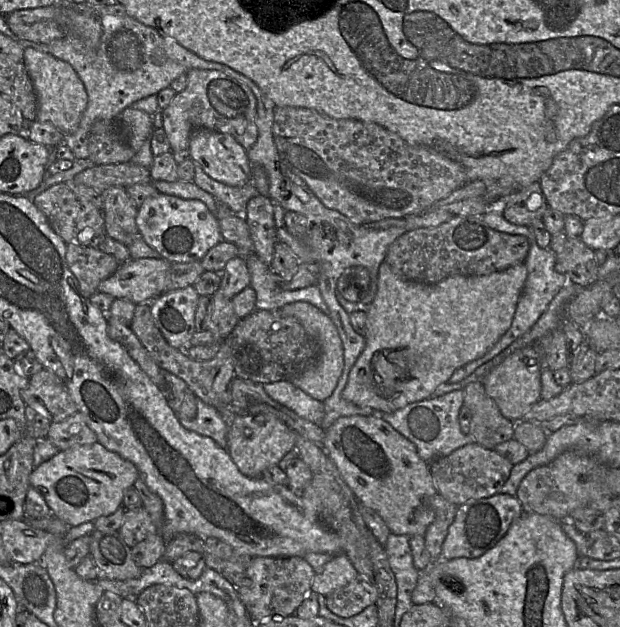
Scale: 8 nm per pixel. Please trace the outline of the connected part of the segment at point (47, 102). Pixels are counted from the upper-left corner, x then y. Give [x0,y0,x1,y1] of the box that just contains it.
[24,47,88,134]

